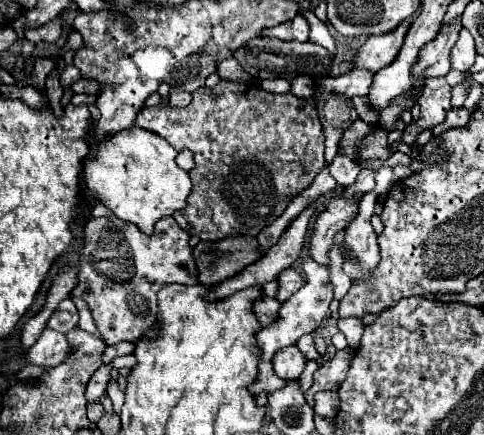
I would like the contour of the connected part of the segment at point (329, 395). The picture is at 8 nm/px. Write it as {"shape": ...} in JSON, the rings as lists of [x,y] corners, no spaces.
{"shape":[[[318,392],[314,396],[314,412],[322,418],[334,418],[338,412],[338,392]]]}

